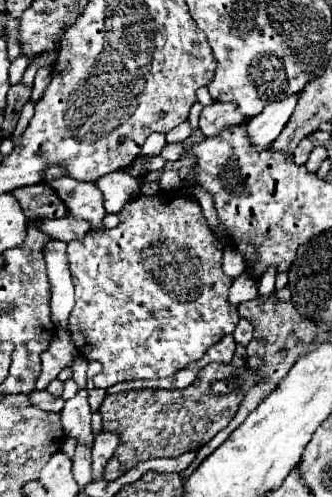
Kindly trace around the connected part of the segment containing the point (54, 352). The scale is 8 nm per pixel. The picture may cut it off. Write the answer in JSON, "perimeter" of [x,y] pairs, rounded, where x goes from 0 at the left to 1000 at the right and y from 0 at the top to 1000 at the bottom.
{"perimeter":[[[175,662],[151,698],[127,710],[127,746],[108,783],[139,783],[145,771],[175,759],[187,738],[223,726],[223,718],[235,718],[235,706],[223,706],[223,694],[211,690],[211,670],[199,662]]]}

